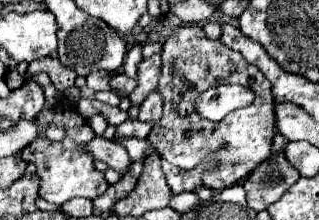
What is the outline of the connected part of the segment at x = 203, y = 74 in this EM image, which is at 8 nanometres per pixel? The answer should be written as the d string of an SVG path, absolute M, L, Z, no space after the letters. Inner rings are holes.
M185 25L175 29L171 37L163 43L161 59L163 71L157 87L163 95L163 115L159 123L153 125L151 133L147 135L147 141L163 159L181 169L191 169L193 161L203 159L207 151L215 151L215 155L219 155L221 167L217 167L215 171L207 171L203 175L203 183L209 189L221 191L245 179L255 167L259 167L259 163L271 157L271 145L277 131L273 95L271 83L265 79L259 67L247 63L247 59L243 59L239 51L225 47L221 41L207 39L203 29L197 25ZM225 83L249 87L255 93L255 101L245 109L233 111L219 123L203 119L195 111L195 99L203 91Z

